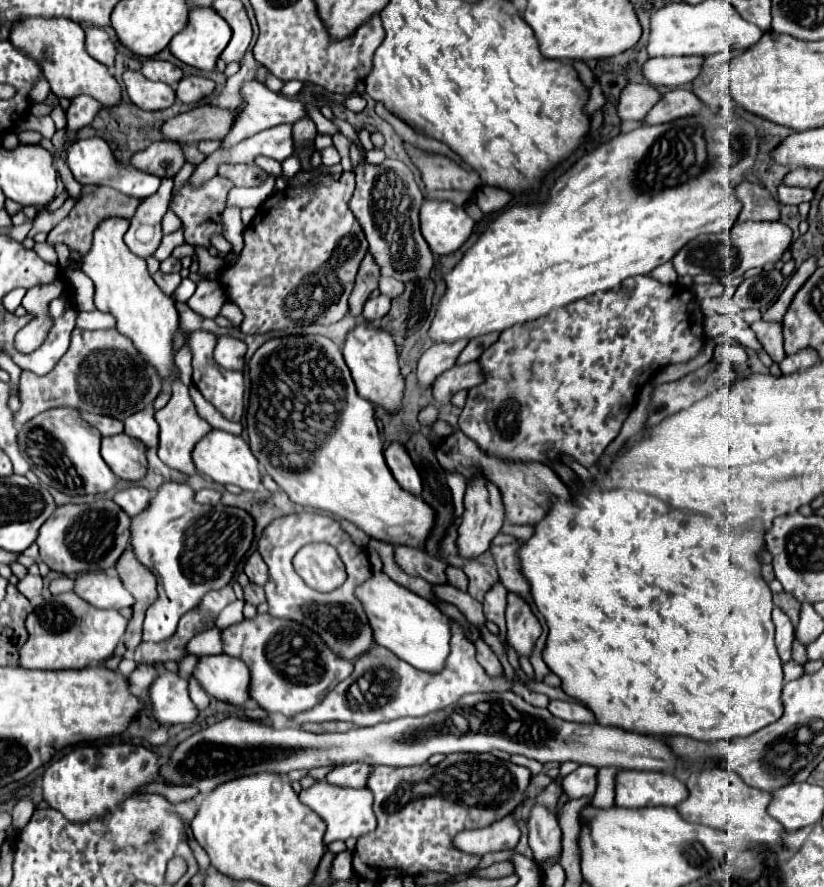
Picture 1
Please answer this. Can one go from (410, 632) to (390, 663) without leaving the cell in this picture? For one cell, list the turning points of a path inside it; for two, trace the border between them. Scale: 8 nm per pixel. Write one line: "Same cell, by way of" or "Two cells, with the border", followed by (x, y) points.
Two cells, with the border (375, 643), (391, 650), (398, 658), (407, 662), (410, 666), (426, 672), (426, 674), (431, 674)

